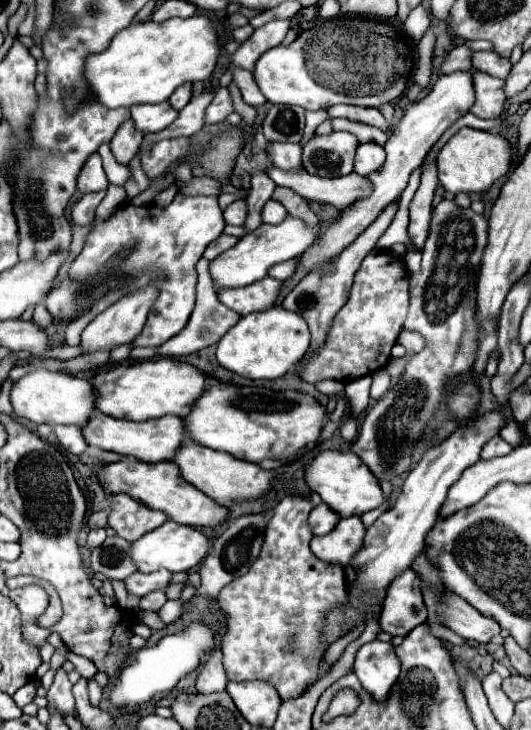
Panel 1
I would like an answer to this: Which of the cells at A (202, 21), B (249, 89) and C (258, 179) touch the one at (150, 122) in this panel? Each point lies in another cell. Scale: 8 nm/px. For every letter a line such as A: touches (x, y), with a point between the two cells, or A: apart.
A: touches (148, 102)
B: apart
C: apart

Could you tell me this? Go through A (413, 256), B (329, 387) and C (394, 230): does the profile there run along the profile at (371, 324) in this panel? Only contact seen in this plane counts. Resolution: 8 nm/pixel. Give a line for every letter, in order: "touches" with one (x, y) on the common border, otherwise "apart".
A: touches (405, 265)
B: touches (332, 379)
C: touches (382, 248)

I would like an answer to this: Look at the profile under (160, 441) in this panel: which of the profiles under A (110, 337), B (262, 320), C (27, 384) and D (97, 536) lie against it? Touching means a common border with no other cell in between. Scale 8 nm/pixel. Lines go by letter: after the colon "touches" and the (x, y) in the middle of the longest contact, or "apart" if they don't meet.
A: apart
B: apart
C: touches (88, 418)
D: apart

